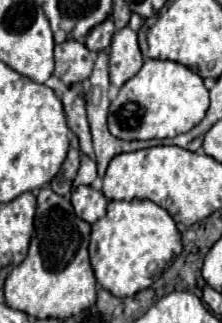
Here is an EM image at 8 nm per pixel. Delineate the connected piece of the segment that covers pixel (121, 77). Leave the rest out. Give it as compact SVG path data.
M129 26L117 30L109 50L109 80L113 86L123 86L139 72L143 64L141 50L137 46L137 34Z

